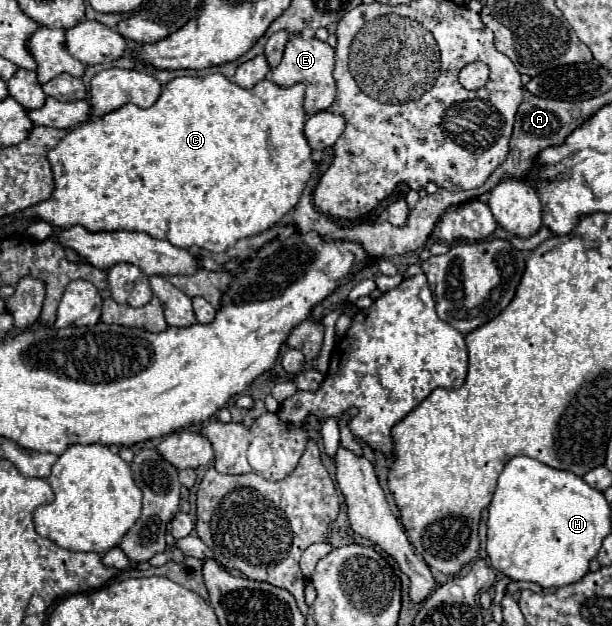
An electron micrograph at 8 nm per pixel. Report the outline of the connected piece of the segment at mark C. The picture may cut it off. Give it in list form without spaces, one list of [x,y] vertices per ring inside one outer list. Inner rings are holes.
[[[213,73],[207,77],[175,77],[173,81],[167,83],[167,89],[161,91],[159,99],[151,107],[141,109],[133,103],[125,103],[121,109],[115,109],[103,117],[93,117],[93,119],[81,123],[79,127],[75,127],[71,133],[67,133],[67,137],[63,137],[59,141],[59,145],[55,149],[51,149],[47,155],[51,161],[51,167],[53,167],[55,193],[51,195],[51,199],[25,209],[23,215],[25,217],[39,215],[47,223],[61,227],[61,229],[69,229],[73,225],[83,225],[89,231],[117,231],[117,229],[143,231],[147,235],[151,235],[153,239],[165,239],[165,241],[173,243],[175,247],[183,247],[183,249],[201,247],[201,249],[207,249],[213,253],[227,251],[239,239],[257,235],[257,233],[273,227],[277,221],[281,221],[281,217],[285,213],[289,213],[299,203],[301,193],[313,173],[311,147],[303,133],[303,127],[307,121],[303,99],[305,99],[303,83],[297,83],[291,87],[279,87],[273,81],[263,79],[253,89],[243,89],[243,87],[231,83],[221,73]]]

